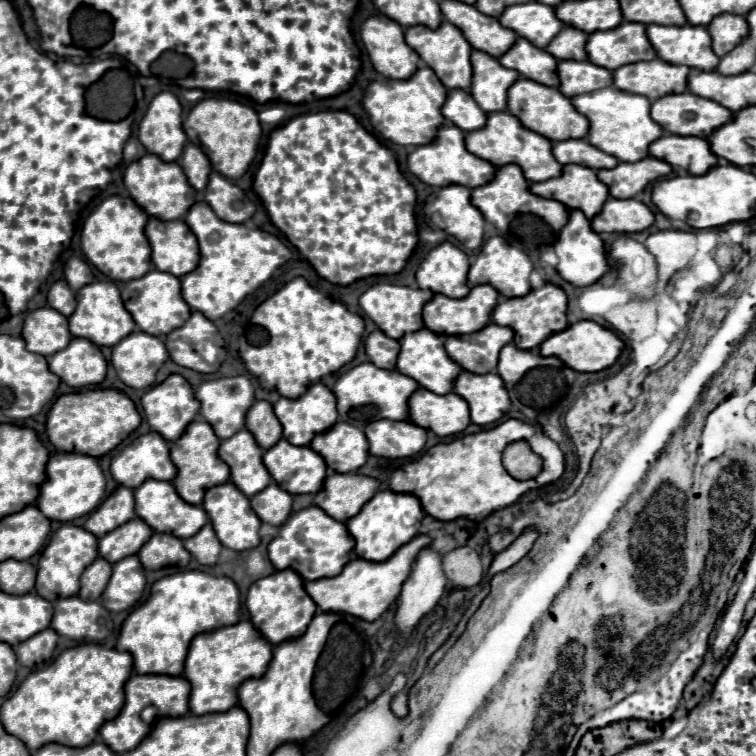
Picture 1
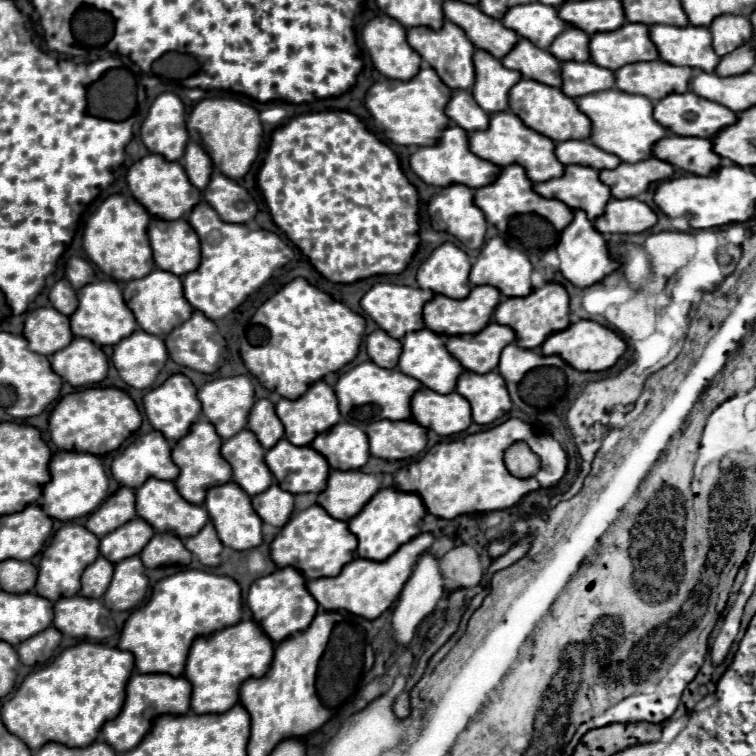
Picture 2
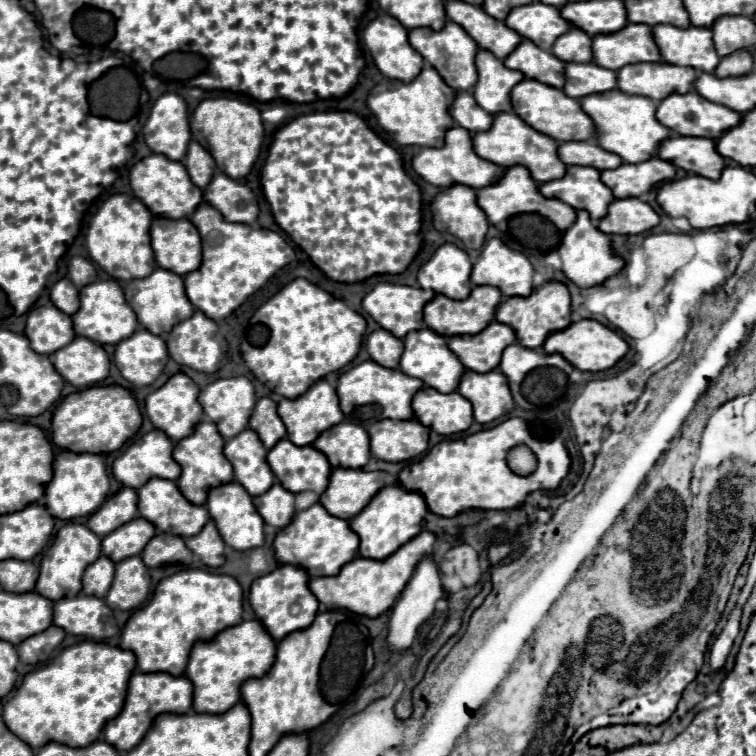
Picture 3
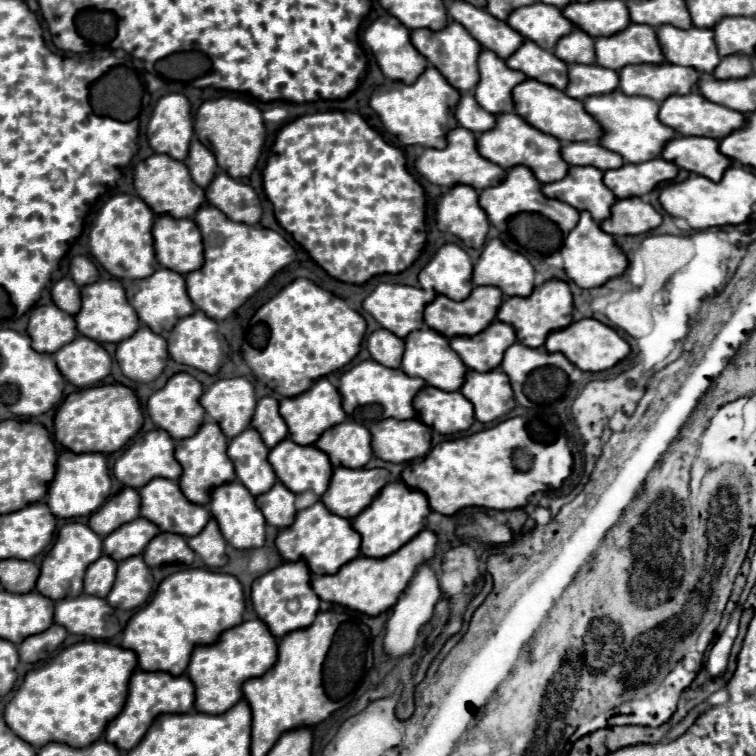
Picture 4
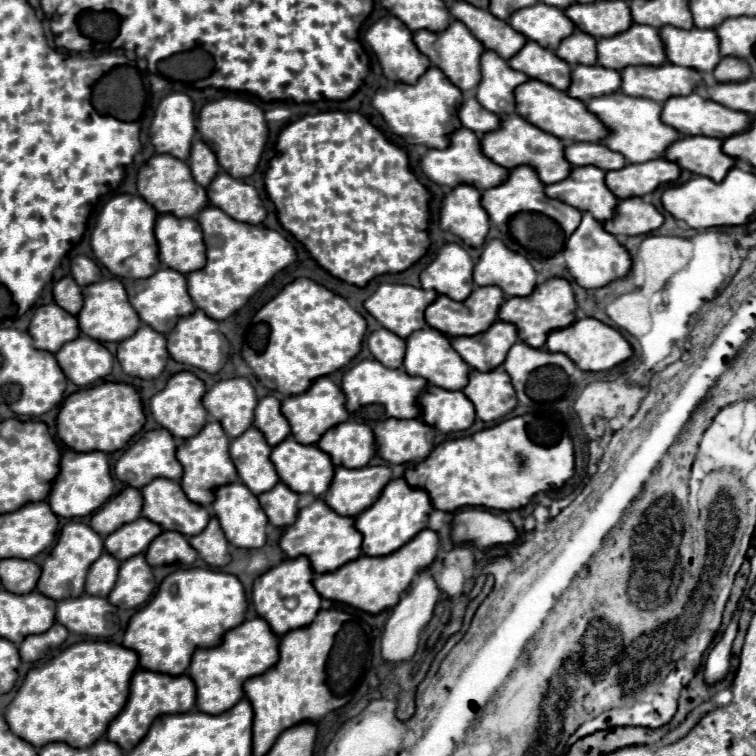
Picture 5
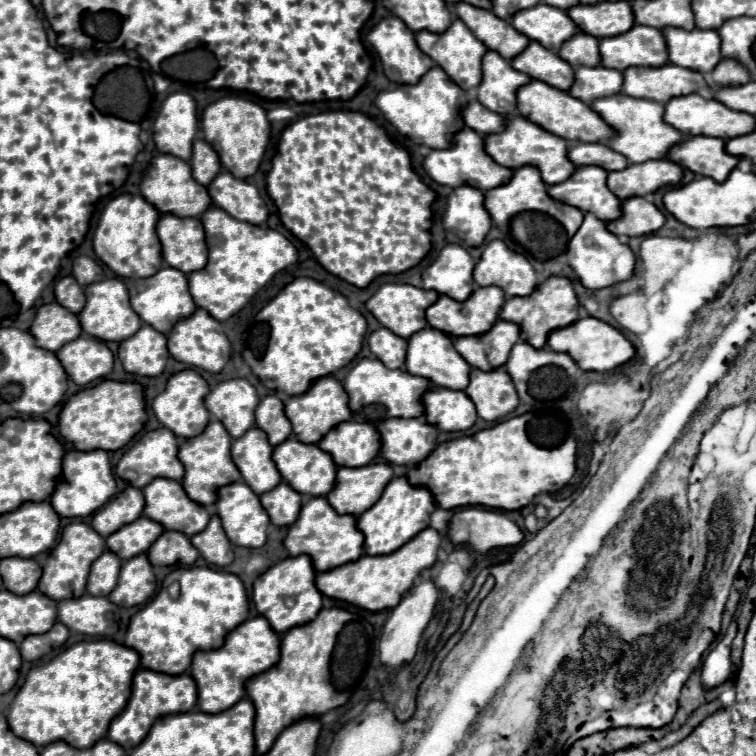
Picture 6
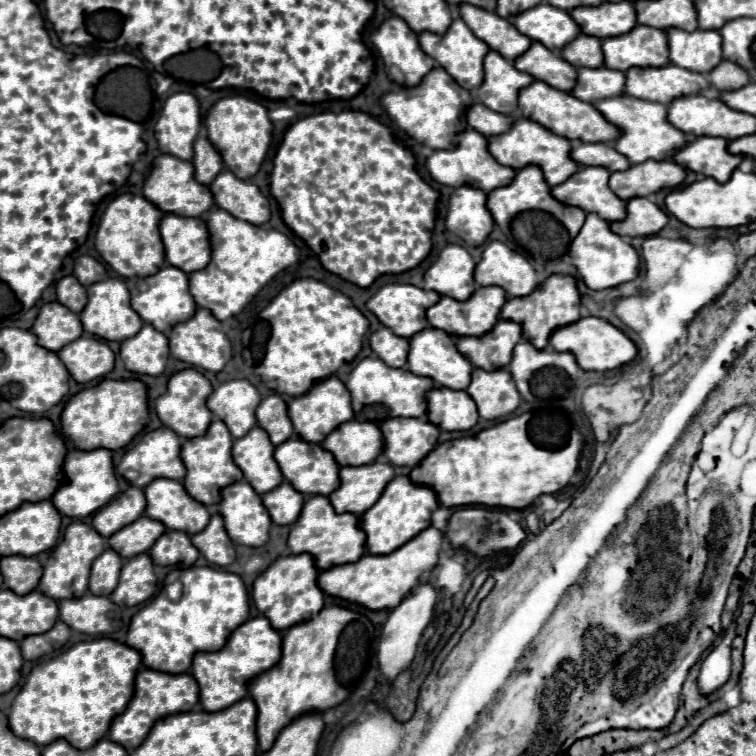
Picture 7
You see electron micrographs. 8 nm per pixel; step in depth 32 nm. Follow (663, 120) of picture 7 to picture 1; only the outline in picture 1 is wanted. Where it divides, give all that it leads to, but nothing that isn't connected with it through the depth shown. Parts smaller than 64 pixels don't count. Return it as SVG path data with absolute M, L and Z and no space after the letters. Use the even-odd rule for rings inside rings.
M610 86L596 92L574 96L572 102L576 110L590 120L588 142L600 148L602 152L616 156L620 162L638 162L642 158L648 158L650 144L664 134L664 130L650 116L652 102L646 96L620 92L618 88Z

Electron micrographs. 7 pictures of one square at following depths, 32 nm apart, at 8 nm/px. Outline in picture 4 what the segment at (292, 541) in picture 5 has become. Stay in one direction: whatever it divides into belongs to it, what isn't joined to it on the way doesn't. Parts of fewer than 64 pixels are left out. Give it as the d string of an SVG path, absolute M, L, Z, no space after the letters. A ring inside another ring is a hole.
M318 500L296 514L294 524L284 528L276 538L276 546L284 560L294 562L304 558L312 574L336 574L340 566L360 556L360 534L352 528L352 520L328 512L328 508Z

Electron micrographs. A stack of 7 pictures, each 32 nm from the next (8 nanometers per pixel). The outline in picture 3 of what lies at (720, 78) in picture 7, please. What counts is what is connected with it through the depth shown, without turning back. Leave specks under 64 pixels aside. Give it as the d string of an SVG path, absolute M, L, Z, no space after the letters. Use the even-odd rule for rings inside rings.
M746 50L724 56L714 70L716 76L746 76L750 72L752 72L752 56Z

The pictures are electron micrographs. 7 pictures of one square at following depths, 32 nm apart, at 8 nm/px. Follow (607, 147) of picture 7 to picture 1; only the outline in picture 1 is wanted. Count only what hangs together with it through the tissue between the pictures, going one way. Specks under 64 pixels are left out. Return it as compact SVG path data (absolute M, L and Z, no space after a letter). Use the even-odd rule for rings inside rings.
M564 140L564 142L554 142L554 156L560 164L580 164L588 166L594 170L602 168L616 168L618 158L612 154L606 154L592 146L588 140Z

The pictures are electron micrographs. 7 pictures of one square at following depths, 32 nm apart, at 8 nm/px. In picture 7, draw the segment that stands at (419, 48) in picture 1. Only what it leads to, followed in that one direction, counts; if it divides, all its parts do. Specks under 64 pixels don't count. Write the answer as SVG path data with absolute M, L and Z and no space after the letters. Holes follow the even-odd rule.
M456 18L452 22L450 30L444 36L432 34L432 32L422 32L418 38L420 38L422 50L428 56L432 56L462 88L474 90L474 88L478 88L484 82L484 66L482 66L482 60L490 52L490 46L484 40L476 38L474 32L466 26L466 22L462 18Z

